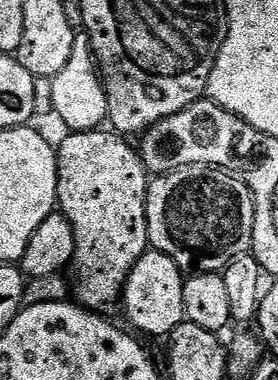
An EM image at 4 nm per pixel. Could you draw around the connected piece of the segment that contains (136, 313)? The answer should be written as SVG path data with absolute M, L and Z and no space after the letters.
M151 249L142 255L141 260L132 268L120 299L121 305L126 305L126 314L139 335L169 336L184 321L186 313L183 281L183 270L168 256L164 256L156 249Z

